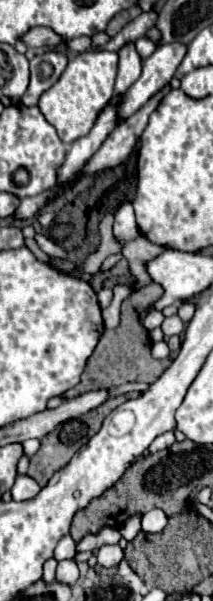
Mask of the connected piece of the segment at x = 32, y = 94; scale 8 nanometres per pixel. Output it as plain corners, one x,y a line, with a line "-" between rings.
60,52
34,56
30,60
30,86
20,98
20,102
24,106
36,106
40,96
46,90
50,90
56,84
56,80
62,76
66,64
68,64
68,58
66,54
60,54

